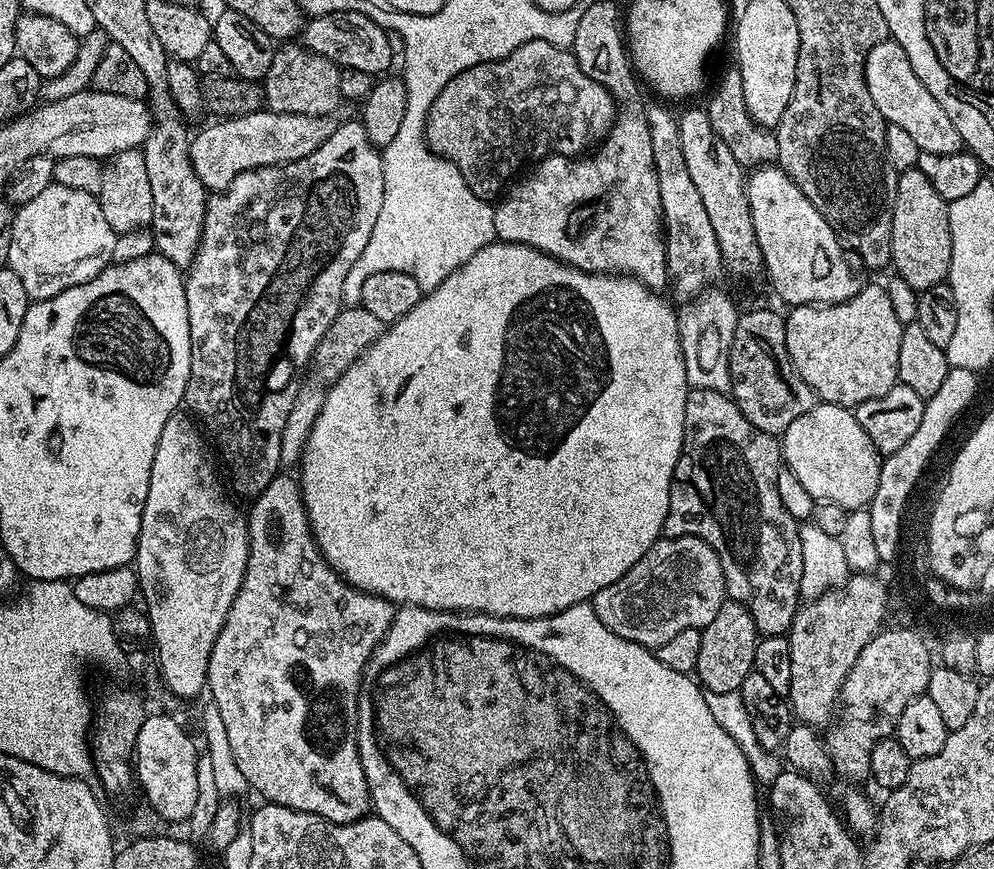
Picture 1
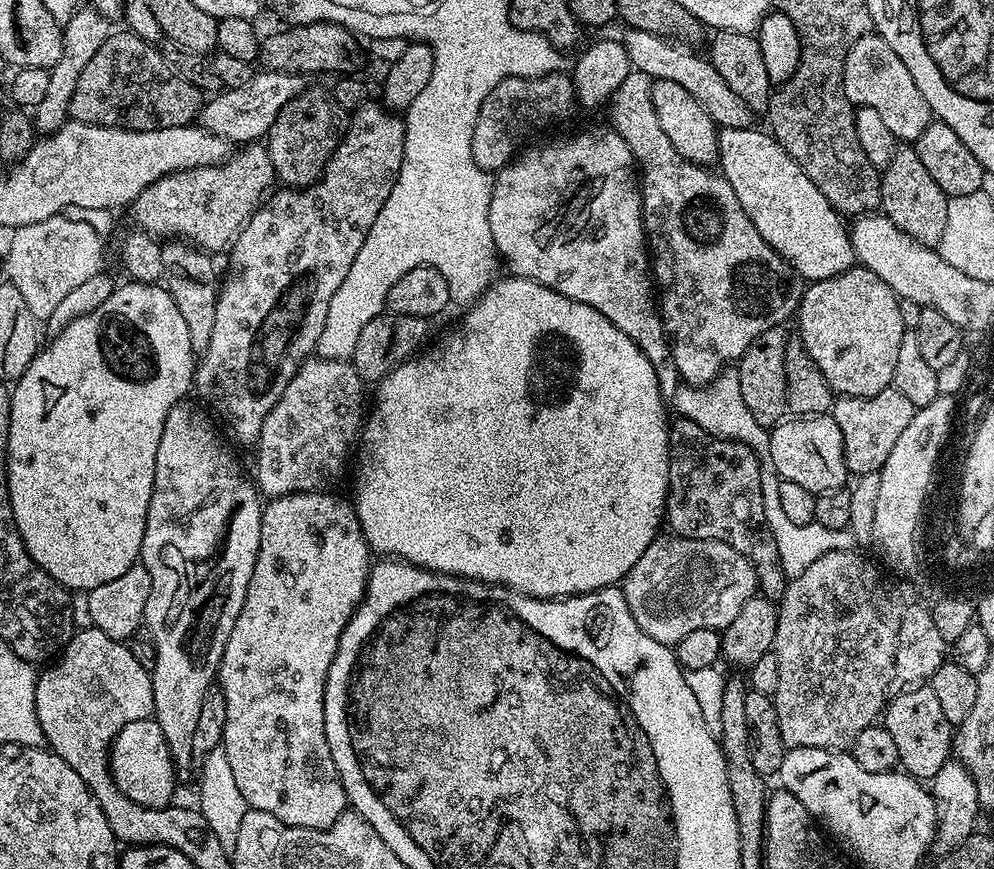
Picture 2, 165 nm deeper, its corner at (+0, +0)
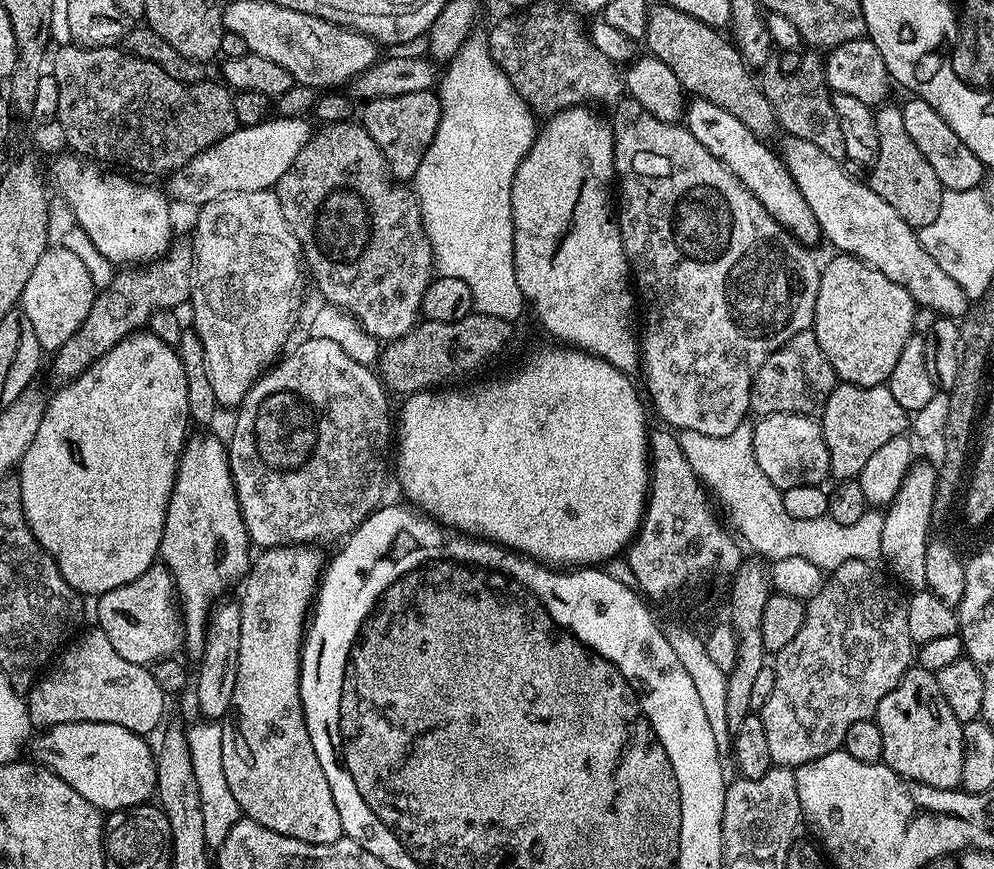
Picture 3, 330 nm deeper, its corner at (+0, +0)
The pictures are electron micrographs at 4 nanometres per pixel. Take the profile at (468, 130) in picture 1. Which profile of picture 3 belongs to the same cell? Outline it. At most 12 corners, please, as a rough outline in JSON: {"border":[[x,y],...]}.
{"border":[[614,111],[669,429],[745,423],[821,265],[679,123]]}

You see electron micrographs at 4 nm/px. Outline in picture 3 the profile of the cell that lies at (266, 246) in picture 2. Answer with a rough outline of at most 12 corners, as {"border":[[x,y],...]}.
{"border":[[435,91],[362,108],[388,171],[413,179],[440,121]]}

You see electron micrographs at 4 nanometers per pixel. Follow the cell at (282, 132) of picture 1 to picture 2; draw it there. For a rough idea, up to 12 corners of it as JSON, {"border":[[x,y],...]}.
{"border":[[267,147],[172,172],[132,201],[135,227],[225,251],[269,195]]}

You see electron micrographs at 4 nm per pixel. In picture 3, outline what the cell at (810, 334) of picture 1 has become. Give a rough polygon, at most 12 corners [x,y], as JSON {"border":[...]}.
{"border":[[853,256],[820,269],[812,328],[845,384],[887,384],[917,303]]}

